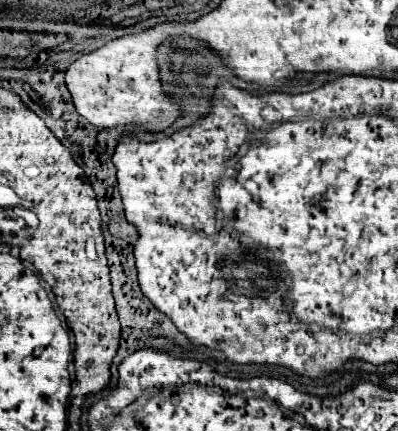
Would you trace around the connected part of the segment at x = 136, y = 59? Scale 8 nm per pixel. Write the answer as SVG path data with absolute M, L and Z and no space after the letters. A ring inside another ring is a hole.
M143 31L113 39L73 61L65 73L65 83L71 91L77 113L95 127L139 123L151 131L167 129L179 117L179 107L173 105L161 91L155 61L155 47L159 43L161 39L153 37L151 31Z

